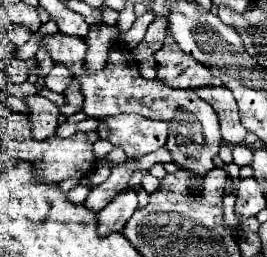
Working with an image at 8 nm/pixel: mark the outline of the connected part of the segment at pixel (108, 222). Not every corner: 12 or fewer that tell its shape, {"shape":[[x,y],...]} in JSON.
{"shape":[[138,190],[120,192],[98,212],[98,236],[120,232],[138,206]]}

